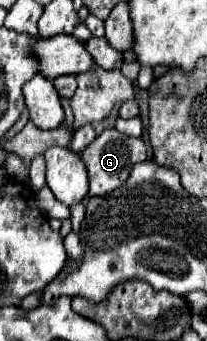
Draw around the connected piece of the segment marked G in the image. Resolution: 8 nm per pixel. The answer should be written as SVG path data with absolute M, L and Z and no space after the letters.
M105 129L81 153L81 159L85 161L87 171L89 171L89 195L107 195L127 181L135 163L141 163L141 161L147 159L147 147L145 147L143 139L127 137L127 135L119 133L117 129Z

